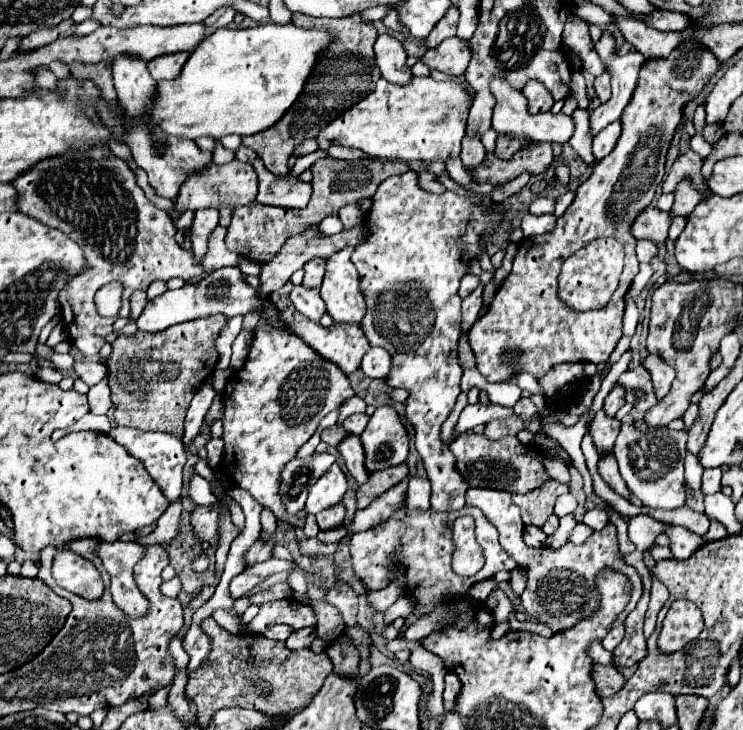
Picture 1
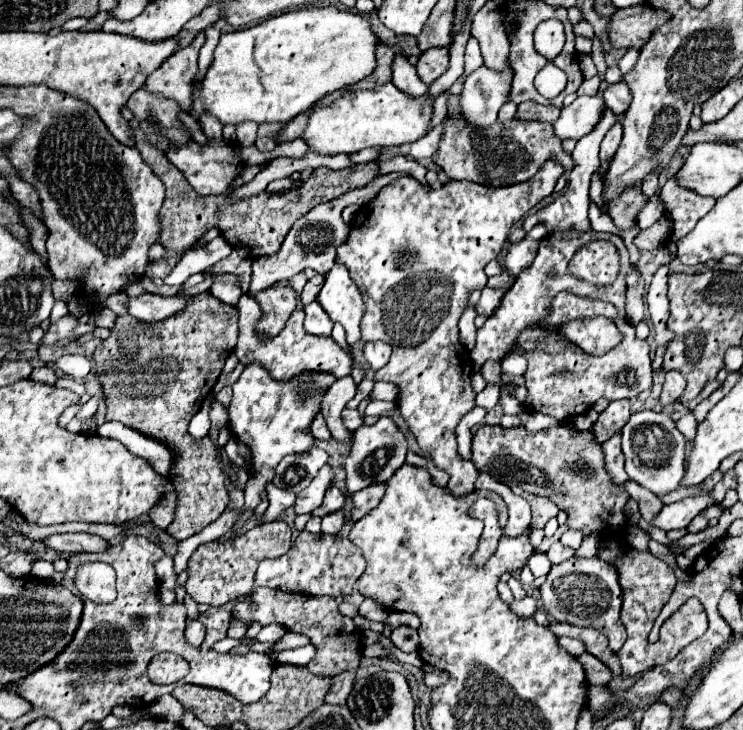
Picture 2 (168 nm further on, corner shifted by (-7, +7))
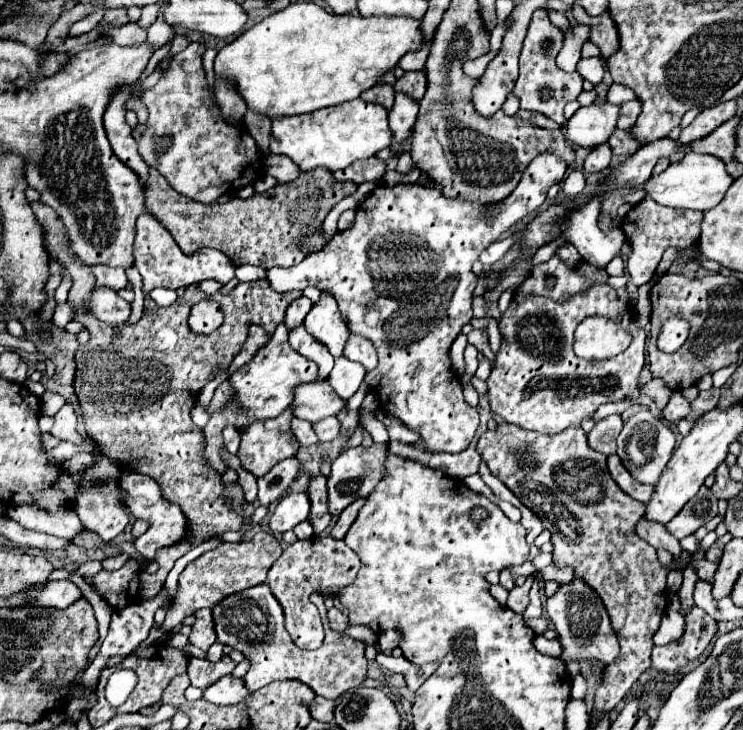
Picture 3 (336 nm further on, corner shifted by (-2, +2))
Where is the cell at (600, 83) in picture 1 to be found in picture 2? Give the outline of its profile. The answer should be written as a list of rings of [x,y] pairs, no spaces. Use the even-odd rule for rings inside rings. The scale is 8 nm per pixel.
[[[618,82],[618,84],[608,86],[608,90],[604,92],[604,102],[608,108],[612,108],[612,112],[616,112],[616,116],[622,116],[628,110],[628,104],[632,102],[628,84]]]

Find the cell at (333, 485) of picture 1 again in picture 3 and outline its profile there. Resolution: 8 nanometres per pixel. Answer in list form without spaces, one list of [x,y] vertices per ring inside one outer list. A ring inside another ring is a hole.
[[[289,493],[277,503],[269,527],[275,535],[281,535],[293,529],[297,523],[305,521],[309,517],[309,511],[311,511],[311,501],[307,493]]]

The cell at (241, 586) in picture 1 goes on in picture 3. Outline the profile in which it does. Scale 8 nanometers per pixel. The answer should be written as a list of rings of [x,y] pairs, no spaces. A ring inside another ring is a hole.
[[[315,535],[311,539],[297,541],[289,545],[283,555],[271,565],[267,573],[267,585],[277,601],[283,605],[283,611],[289,615],[287,631],[293,641],[303,649],[317,649],[323,643],[323,625],[317,607],[309,601],[309,595],[323,589],[343,589],[355,581],[361,569],[359,555],[353,553],[341,539],[333,539],[329,535]]]

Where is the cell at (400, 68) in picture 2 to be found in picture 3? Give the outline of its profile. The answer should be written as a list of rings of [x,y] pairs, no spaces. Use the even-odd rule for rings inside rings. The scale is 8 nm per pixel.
[[[395,93],[395,103],[389,111],[389,125],[391,129],[395,129],[395,141],[391,143],[395,157],[399,157],[401,151],[401,143],[407,139],[411,127],[415,125],[419,113],[419,101],[411,101],[411,97],[407,93]]]

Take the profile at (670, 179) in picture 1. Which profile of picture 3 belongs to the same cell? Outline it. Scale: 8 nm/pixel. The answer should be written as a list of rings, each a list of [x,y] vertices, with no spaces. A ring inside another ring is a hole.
[[[645,197],[641,203],[637,203],[627,217],[623,219],[623,233],[627,241],[631,243],[633,251],[627,257],[627,271],[629,277],[635,285],[645,285],[653,279],[653,273],[661,261],[661,255],[669,247],[689,247],[699,239],[699,229],[701,229],[703,213],[693,211],[693,209],[675,209],[675,207],[665,207],[653,201],[653,197]]]

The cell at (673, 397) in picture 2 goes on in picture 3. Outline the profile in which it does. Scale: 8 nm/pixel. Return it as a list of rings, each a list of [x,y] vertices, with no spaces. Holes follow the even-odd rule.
[[[673,391],[673,395],[669,397],[669,403],[667,403],[665,409],[663,409],[663,417],[665,417],[667,421],[679,421],[679,419],[687,417],[689,411],[691,411],[689,401],[687,401],[679,391]]]

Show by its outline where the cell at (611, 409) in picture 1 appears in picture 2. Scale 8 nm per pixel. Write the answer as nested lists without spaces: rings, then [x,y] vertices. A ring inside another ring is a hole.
[[[616,400],[616,402],[610,402],[608,408],[600,414],[598,422],[592,426],[592,432],[594,432],[594,438],[598,444],[604,444],[608,438],[612,438],[614,434],[618,434],[624,424],[628,422],[630,418],[630,404],[628,400]]]

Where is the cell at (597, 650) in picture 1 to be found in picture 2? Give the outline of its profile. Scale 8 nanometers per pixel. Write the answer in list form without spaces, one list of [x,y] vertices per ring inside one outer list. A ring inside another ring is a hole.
[[[558,638],[558,644],[572,656],[580,656],[580,654],[586,652],[584,644],[580,640],[576,640],[576,638]]]

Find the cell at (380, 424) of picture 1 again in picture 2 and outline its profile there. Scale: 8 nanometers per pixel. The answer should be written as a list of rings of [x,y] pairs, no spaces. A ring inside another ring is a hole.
[[[382,416],[374,426],[360,426],[354,432],[352,448],[350,448],[350,452],[346,456],[346,462],[344,462],[348,494],[352,496],[358,490],[368,488],[372,482],[378,484],[378,482],[390,480],[390,476],[404,464],[406,450],[408,450],[406,438],[404,438],[404,434],[396,428],[396,424],[390,418]]]

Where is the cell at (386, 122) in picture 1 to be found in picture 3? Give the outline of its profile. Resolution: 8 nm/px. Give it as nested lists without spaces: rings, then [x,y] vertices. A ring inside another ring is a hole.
[[[363,99],[345,101],[333,107],[325,107],[305,115],[277,117],[271,129],[271,153],[283,153],[291,157],[301,171],[325,167],[329,171],[345,169],[357,159],[369,159],[377,151],[389,147],[393,131],[387,123],[387,109]]]

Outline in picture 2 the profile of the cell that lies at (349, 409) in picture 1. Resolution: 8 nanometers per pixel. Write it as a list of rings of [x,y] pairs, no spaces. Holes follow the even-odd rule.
[[[370,401],[366,410],[365,416],[380,416],[386,411],[396,408],[396,403],[388,401]]]

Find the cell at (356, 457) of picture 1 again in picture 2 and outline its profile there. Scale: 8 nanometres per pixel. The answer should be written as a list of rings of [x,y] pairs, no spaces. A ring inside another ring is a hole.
[[[344,376],[326,388],[324,400],[320,402],[320,414],[326,418],[332,438],[336,438],[338,442],[344,442],[344,444],[352,442],[352,434],[344,428],[344,424],[340,420],[340,412],[344,410],[348,400],[354,398],[354,394],[356,394],[354,380],[350,376]]]

